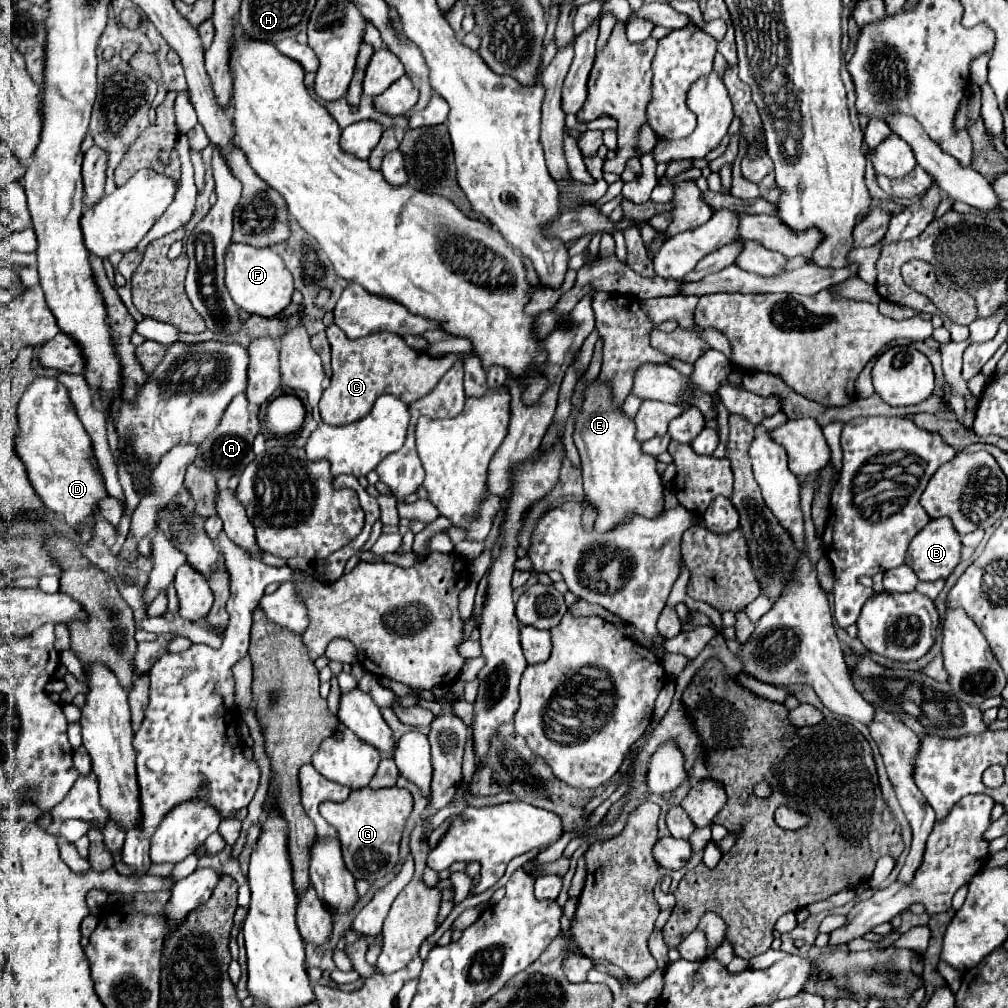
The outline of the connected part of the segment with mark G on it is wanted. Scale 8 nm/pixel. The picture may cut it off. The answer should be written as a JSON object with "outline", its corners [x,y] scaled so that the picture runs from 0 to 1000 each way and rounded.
{"outline":[[[397,781],[383,783],[353,783],[339,797],[321,795],[317,797],[317,809],[335,824],[339,836],[339,848],[345,864],[353,872],[363,872],[365,876],[391,864],[395,856],[395,834],[401,816],[409,805],[409,789]]]}

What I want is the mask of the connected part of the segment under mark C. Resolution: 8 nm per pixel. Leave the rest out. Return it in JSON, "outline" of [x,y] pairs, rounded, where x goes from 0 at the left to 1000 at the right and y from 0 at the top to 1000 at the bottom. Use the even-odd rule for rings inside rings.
{"outline":[[[327,322],[323,324],[323,332],[329,342],[329,376],[327,384],[319,390],[315,404],[319,418],[325,422],[343,422],[359,416],[367,410],[375,392],[381,390],[387,390],[407,402],[409,398],[425,392],[435,382],[438,372],[450,362],[450,358],[462,353],[462,350],[454,350],[427,354],[425,350],[407,346],[397,332],[385,328],[347,338],[335,322]]]}

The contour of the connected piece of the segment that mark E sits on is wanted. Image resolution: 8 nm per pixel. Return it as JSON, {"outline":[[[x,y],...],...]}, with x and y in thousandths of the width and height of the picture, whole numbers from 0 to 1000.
{"outline":[[[589,376],[579,386],[579,398],[569,422],[569,441],[577,455],[579,489],[593,505],[591,527],[603,527],[629,511],[653,513],[657,509],[657,481],[651,469],[651,455],[637,447],[629,436],[631,422],[615,404],[607,402],[607,386],[599,378]]]}

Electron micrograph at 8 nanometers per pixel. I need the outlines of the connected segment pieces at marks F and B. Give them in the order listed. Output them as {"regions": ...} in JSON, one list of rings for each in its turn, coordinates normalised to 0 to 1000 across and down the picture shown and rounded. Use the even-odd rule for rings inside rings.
{"regions":[[[[228,241],[226,245],[224,285],[238,307],[242,307],[248,313],[258,313],[258,314],[272,314],[280,311],[288,303],[290,291],[292,291],[290,273],[286,271],[280,255],[270,245],[252,247],[240,241]]],[[[940,513],[935,515],[925,515],[903,539],[901,551],[899,551],[899,561],[907,564],[913,576],[929,576],[929,574],[938,574],[946,563],[952,557],[952,531],[948,529],[944,517]]]]}

